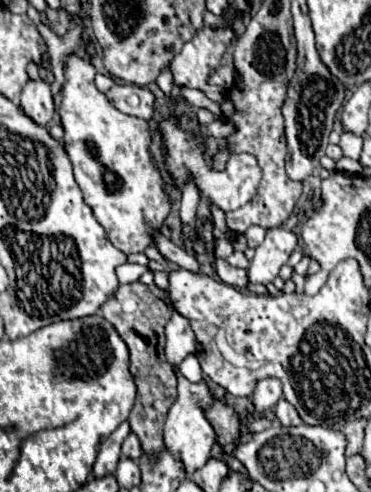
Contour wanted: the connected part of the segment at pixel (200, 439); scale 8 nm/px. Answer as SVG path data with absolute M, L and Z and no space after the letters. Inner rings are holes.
M175 367L175 373L177 373L177 381L179 381L179 395L177 395L173 407L169 409L169 415L165 421L165 445L169 447L169 451L173 451L175 457L181 459L185 471L191 475L197 467L203 467L207 463L207 459L211 457L211 449L215 445L215 437L217 437L215 429L209 423L209 419L205 417L205 411L211 409L215 397L205 381L191 383L183 375L179 375L177 367Z

